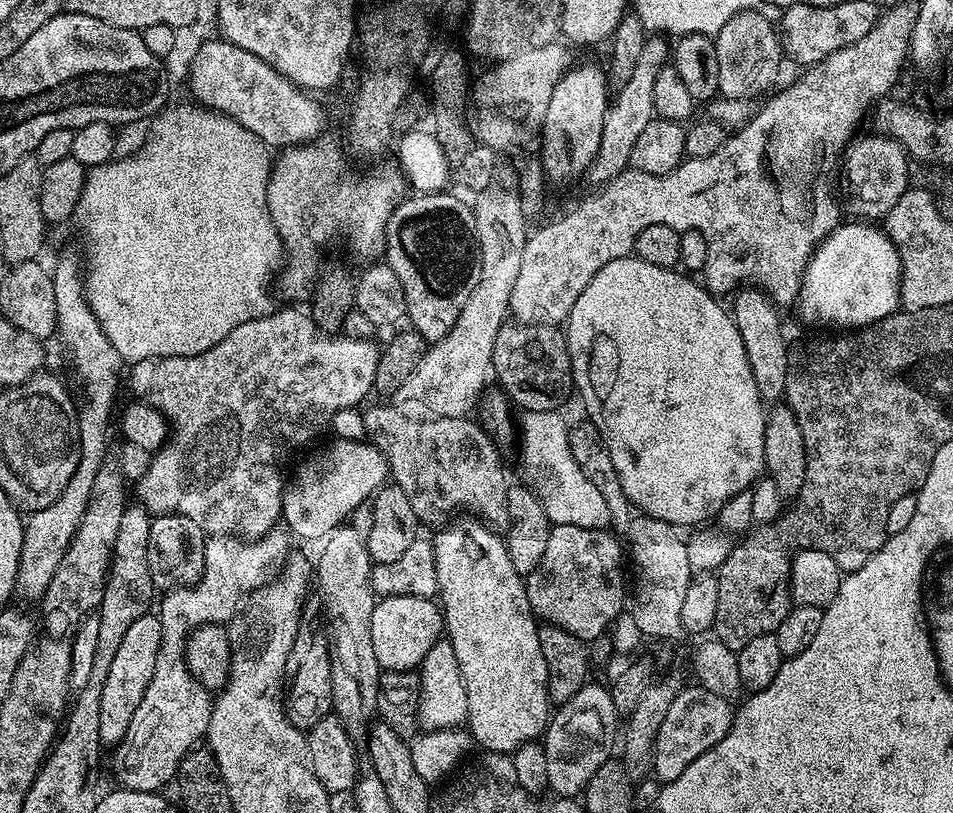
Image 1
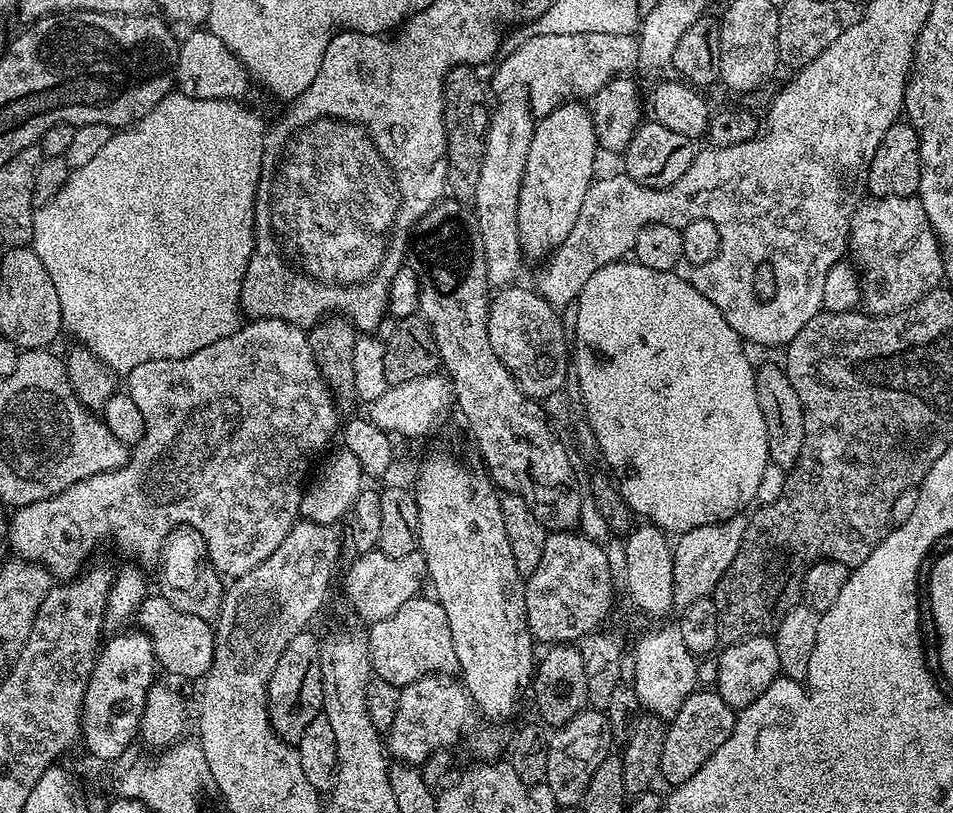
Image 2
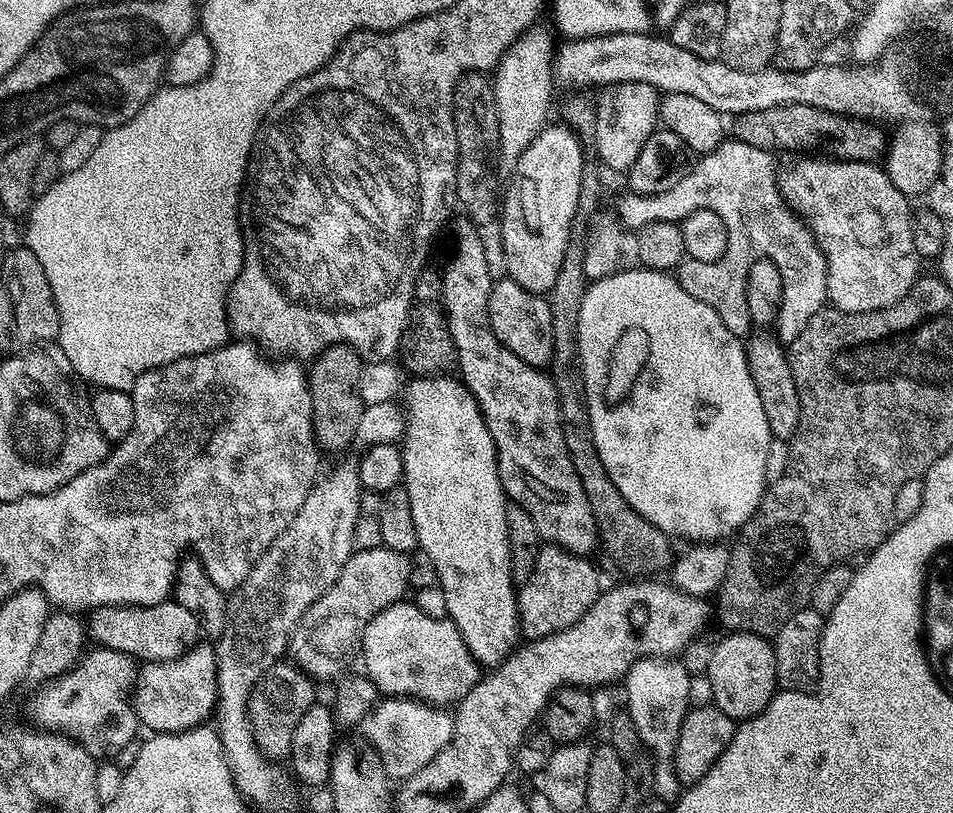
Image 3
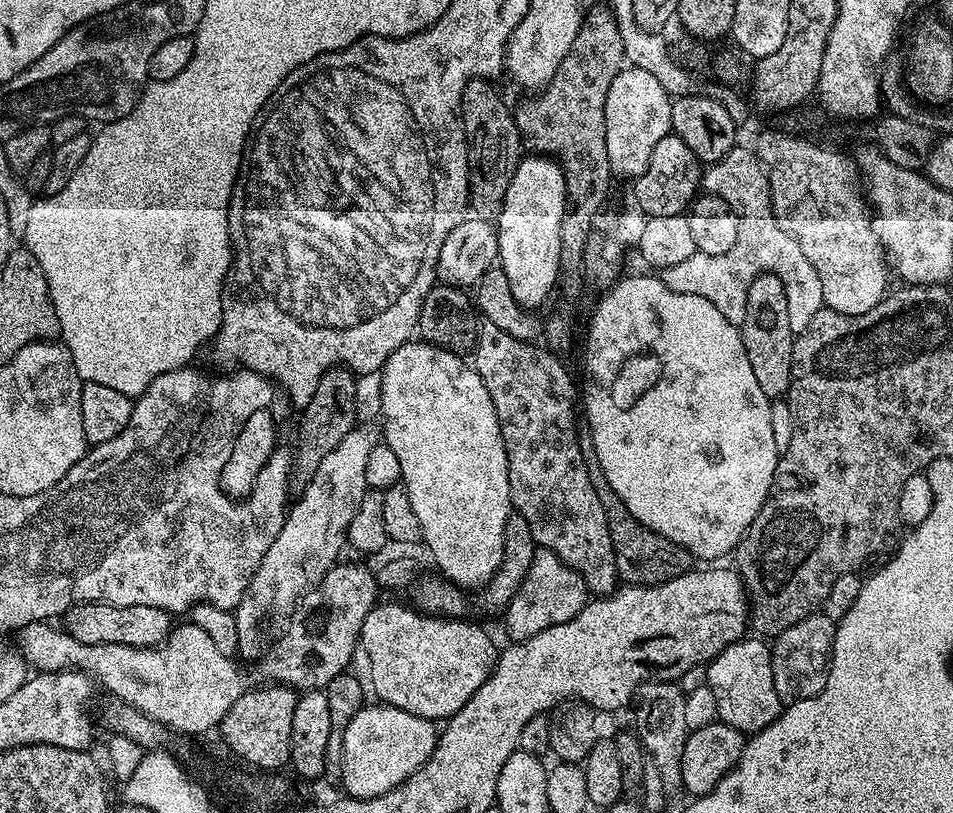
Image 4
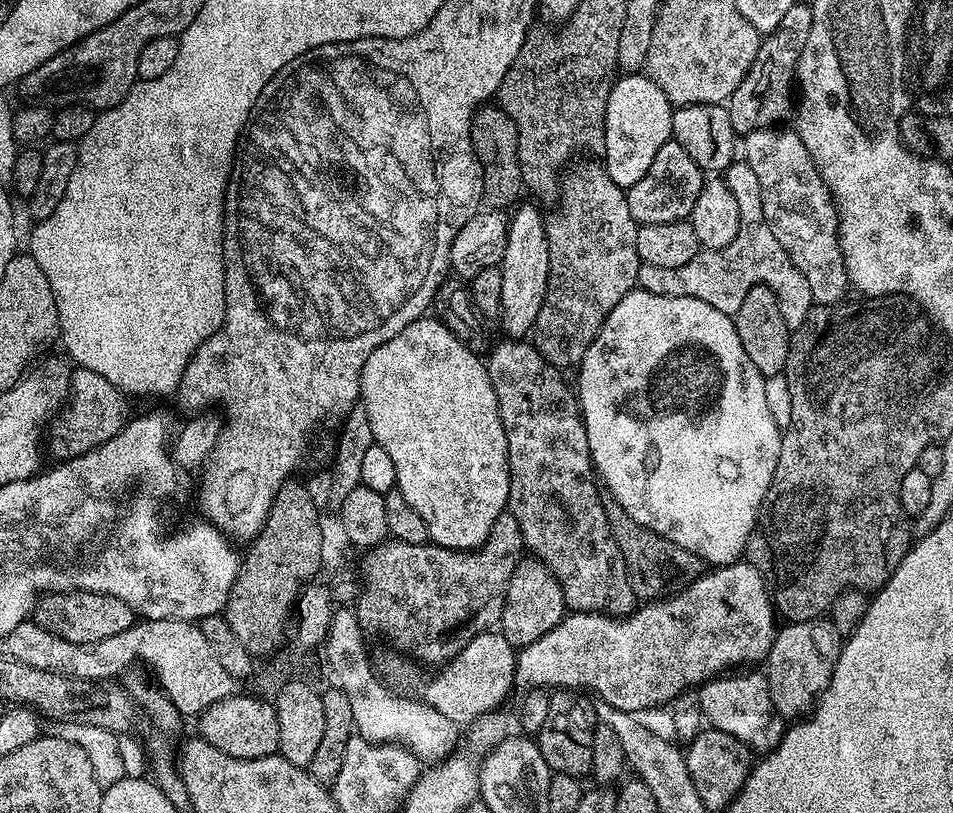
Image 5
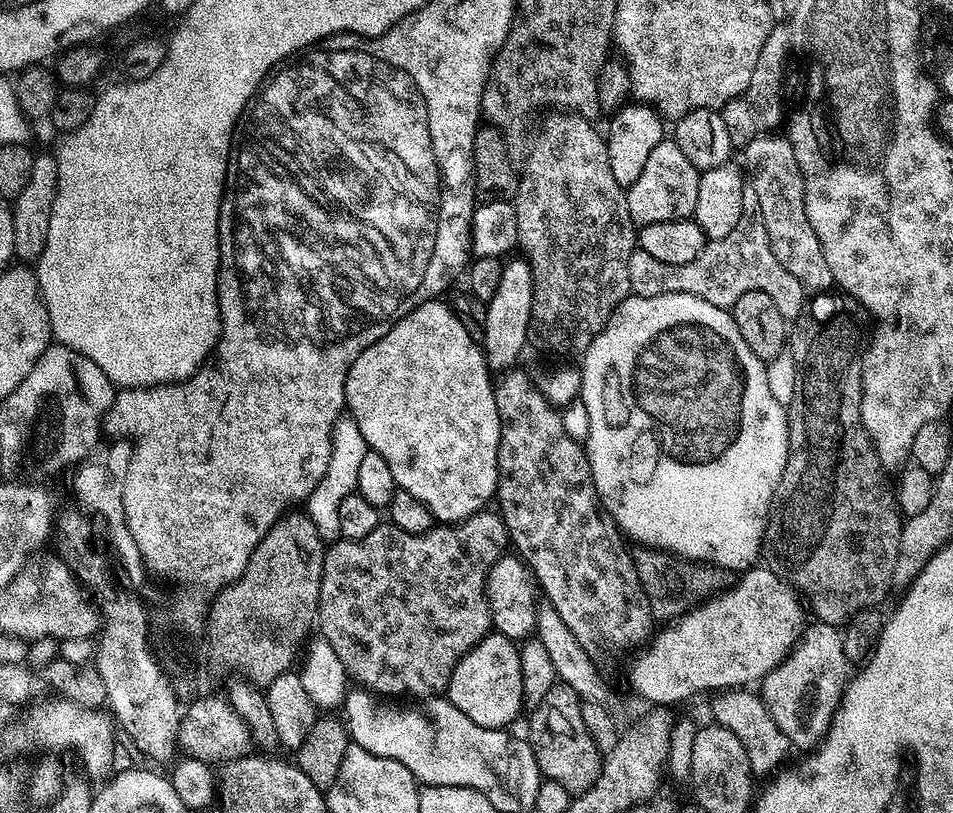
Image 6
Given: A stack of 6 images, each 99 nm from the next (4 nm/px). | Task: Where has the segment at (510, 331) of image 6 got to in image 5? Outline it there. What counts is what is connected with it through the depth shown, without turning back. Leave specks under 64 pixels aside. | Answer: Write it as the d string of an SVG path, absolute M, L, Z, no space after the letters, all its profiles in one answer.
M523 204L511 213L506 254L498 265L502 274L502 306L498 324L504 327L503 335L508 338L524 338L531 333L538 318L538 310L542 310L542 302L546 298L550 274L550 250L544 229L545 213L540 213L532 204Z

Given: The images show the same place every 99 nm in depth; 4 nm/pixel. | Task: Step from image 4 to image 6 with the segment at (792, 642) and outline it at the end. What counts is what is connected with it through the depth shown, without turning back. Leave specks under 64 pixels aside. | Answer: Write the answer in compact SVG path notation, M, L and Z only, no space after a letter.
M809 623L784 661L762 681L766 710L770 710L770 718L778 722L778 730L786 734L793 749L812 750L819 745L840 704L842 686L849 679L850 662L846 658L841 629L835 624Z

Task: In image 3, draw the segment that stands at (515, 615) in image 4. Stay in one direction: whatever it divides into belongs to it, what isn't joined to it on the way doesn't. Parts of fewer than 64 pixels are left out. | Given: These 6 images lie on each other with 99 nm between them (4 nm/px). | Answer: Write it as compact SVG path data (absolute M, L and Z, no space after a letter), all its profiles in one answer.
M545 543L534 558L530 578L519 585L516 605L520 619L520 635L525 641L541 640L566 630L597 600L602 591L600 576L587 556L570 554L556 544Z

